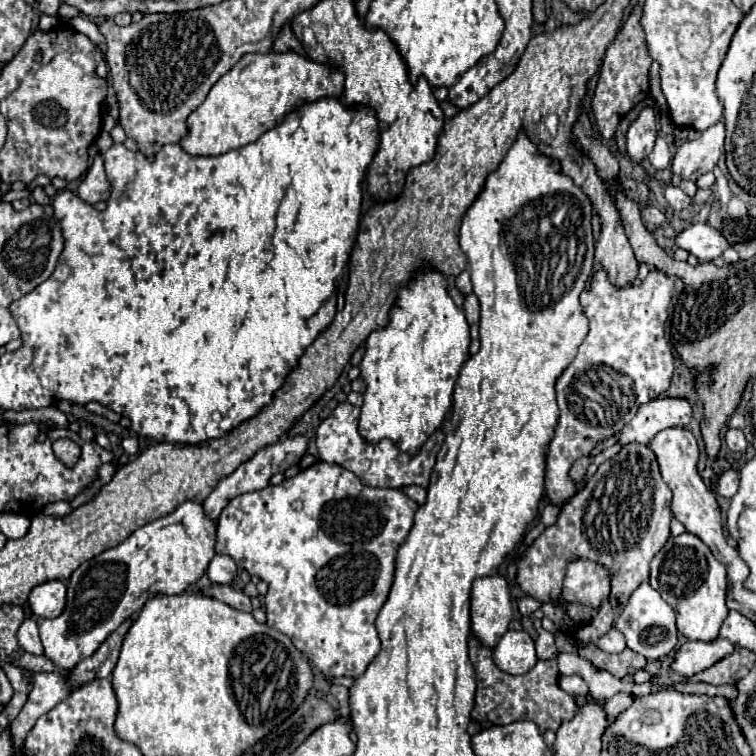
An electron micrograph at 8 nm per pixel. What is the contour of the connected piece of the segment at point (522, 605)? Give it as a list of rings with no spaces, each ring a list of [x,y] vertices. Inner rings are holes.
[[[525,596],[521,598],[518,602],[518,610],[521,615],[529,616],[538,608],[541,607],[541,604],[534,598],[530,596]]]

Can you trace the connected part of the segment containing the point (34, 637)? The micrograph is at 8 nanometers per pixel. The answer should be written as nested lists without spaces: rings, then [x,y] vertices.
[[[26,619],[18,631],[18,643],[24,651],[32,653],[32,655],[42,655],[44,647],[38,635],[38,623],[34,619]]]

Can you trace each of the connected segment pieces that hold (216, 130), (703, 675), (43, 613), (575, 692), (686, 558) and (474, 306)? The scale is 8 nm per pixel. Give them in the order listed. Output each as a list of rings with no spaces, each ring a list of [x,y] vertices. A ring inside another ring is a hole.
[[[294,51],[246,53],[224,77],[216,81],[204,103],[190,113],[188,135],[180,141],[190,155],[222,155],[256,141],[272,129],[288,111],[304,101],[340,97],[344,73],[338,67],[316,63]]]
[[[736,647],[736,651],[732,655],[728,655],[722,661],[718,661],[716,665],[712,665],[712,667],[696,673],[688,681],[708,683],[708,685],[736,683],[738,679],[742,679],[752,669],[752,665],[754,665],[754,653],[746,651],[742,647]]]
[[[48,581],[30,591],[30,609],[42,619],[58,617],[66,607],[66,585],[62,581]]]
[[[562,675],[560,687],[572,697],[584,697],[588,693],[588,685],[584,683],[584,679],[580,675]]]
[[[682,533],[678,537],[670,537],[666,545],[658,551],[658,555],[650,563],[650,585],[662,595],[662,599],[676,611],[676,627],[686,639],[694,641],[712,641],[718,637],[720,625],[728,615],[728,607],[724,603],[726,599],[726,567],[712,555],[706,543],[702,543],[692,533]]]
[[[466,295],[466,301],[464,301],[464,313],[466,313],[466,321],[472,325],[472,323],[478,323],[480,319],[480,307],[478,307],[478,299],[476,295]]]

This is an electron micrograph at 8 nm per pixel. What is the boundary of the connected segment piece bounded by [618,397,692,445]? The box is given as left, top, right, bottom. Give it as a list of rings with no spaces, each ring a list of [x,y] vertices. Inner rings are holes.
[[[658,397],[640,407],[636,417],[624,425],[618,433],[618,443],[644,443],[648,445],[656,433],[666,427],[684,427],[692,419],[692,407],[686,399],[672,399],[672,397]]]

